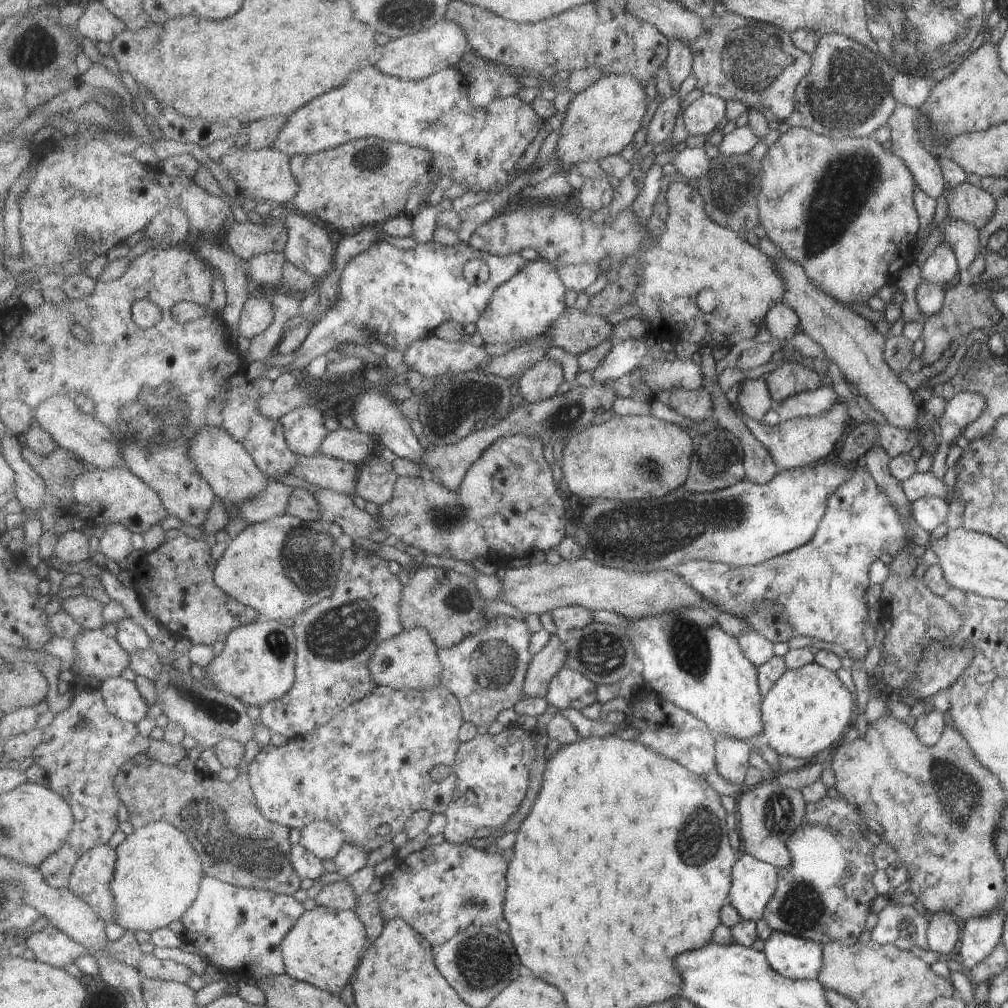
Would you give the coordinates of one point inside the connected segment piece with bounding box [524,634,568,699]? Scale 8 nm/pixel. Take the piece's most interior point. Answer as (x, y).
(551, 661)

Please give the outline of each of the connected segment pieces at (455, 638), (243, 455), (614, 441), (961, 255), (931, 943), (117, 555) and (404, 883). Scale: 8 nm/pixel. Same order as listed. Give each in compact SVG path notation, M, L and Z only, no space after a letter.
M425 567L412 574L402 594L402 625L405 631L426 628L439 649L456 647L474 634L484 632L491 618L486 616L486 598L470 576L448 568Z
M218 426L202 428L202 432L194 440L194 444L190 444L190 446L192 446L190 458L192 458L194 468L197 469L198 476L202 476L214 488L219 498L246 504L246 502L252 502L254 496L262 495L272 481L258 467L242 442Z
M652 415L607 417L565 445L563 478L571 494L591 502L602 499L632 502L668 496L689 483L696 452L694 439L685 428Z
M950 212L939 226L942 227L940 245L946 244L954 252L959 271L965 275L976 256L983 252L980 248L979 230L962 220L952 219Z
M935 911L928 922L928 947L941 956L955 953L960 941L961 923L946 911Z
M114 524L106 529L101 538L101 557L110 558L117 564L124 563L126 558L136 550L132 532L122 524Z
M447 840L441 845L427 844L419 852L398 859L397 869L383 878L384 888L377 894L383 920L385 924L398 918L406 920L414 930L426 936L433 947L450 943L458 934L472 927L498 926L498 920L505 916L509 866L509 860L502 851L480 850L469 844L452 844Z

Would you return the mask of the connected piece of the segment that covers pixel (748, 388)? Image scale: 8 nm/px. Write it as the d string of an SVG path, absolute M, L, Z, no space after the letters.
M764 378L745 380L738 392L737 402L748 417L760 423L764 420L765 414L774 408Z

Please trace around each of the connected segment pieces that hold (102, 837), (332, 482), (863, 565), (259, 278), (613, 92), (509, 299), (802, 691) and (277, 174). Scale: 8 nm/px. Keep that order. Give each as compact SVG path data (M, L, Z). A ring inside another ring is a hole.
M86 686L84 690L72 689L72 694L71 707L57 714L55 721L46 727L44 742L33 757L46 771L51 789L69 802L76 821L68 842L40 866L46 883L57 890L70 889L82 856L98 846L110 844L118 830L127 827L118 818L123 801L118 792L117 777L122 768L141 755L150 756L164 766L179 766L188 758L184 746L149 738L140 734L136 724L114 716L100 688Z
M319 453L313 456L300 455L292 474L319 487L357 495L359 470L360 467L352 462L326 457Z
M854 464L854 476L842 482L835 494L830 496L824 517L818 524L812 540L804 546L787 554L776 556L767 562L752 567L730 567L728 564L698 560L682 564L677 570L692 588L708 600L720 613L726 612L740 616L752 612L756 604L772 604L780 608L786 622L794 628L798 635L809 636L823 642L836 643L841 646L852 660L864 661L869 648L864 638L863 628L869 618L865 605L865 593L870 586L869 572L871 565L880 560L883 552L890 556L902 552L906 548L908 538L902 526L898 510L890 504L882 488L878 488L876 480L870 476L865 466Z
M268 252L249 261L249 276L262 286L274 287L284 276L288 258L284 253Z
M612 74L578 94L568 108L558 140L557 155L562 166L578 166L582 162L599 161L622 154L642 130L648 112L648 94L642 78L634 74Z
M537 258L518 272L513 280L502 284L490 300L490 307L477 323L478 332L487 344L508 344L512 340L532 340L542 337L554 327L567 310L566 287L556 265L546 259Z
M816 663L804 668L786 670L762 700L762 730L770 748L778 755L792 758L810 758L826 750L830 744L840 743L856 714L855 701L839 680L835 670Z
M264 148L264 150L240 150L231 151L226 155L221 165L234 178L242 193L246 197L257 201L271 202L275 206L281 204L290 206L291 201L300 192L301 185L294 176L290 166L290 157L278 148Z

